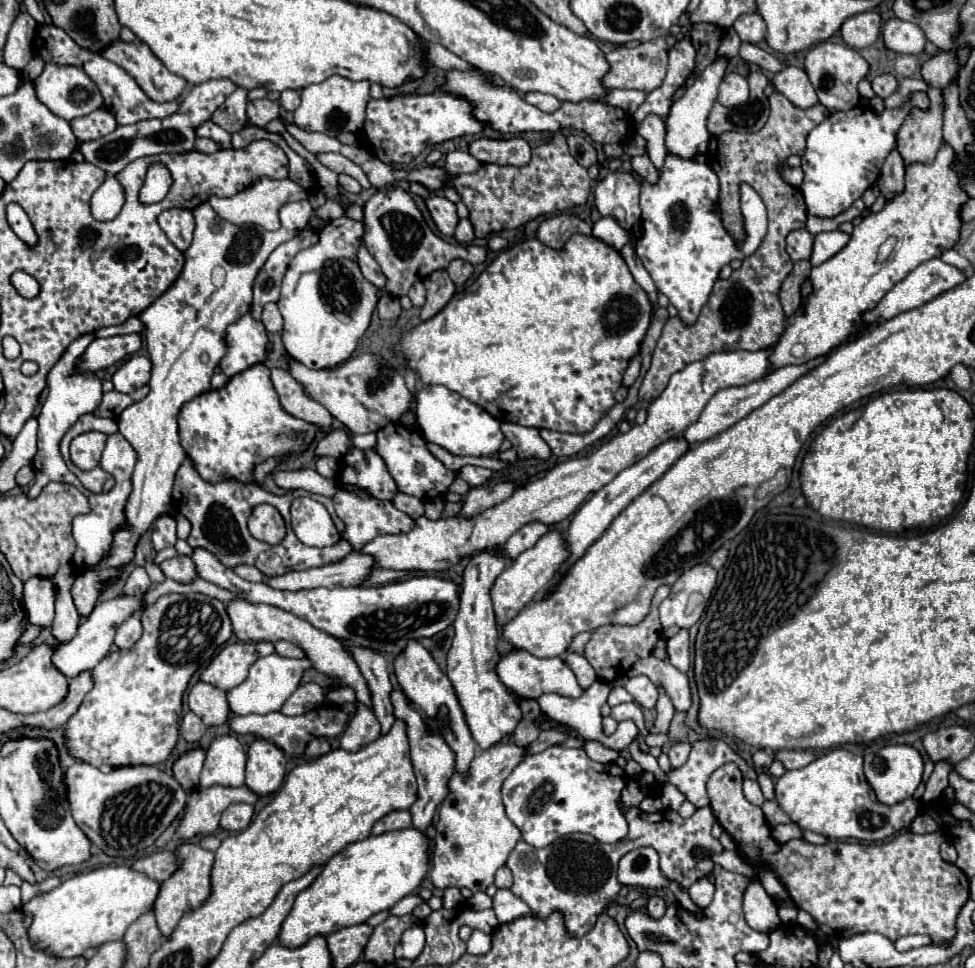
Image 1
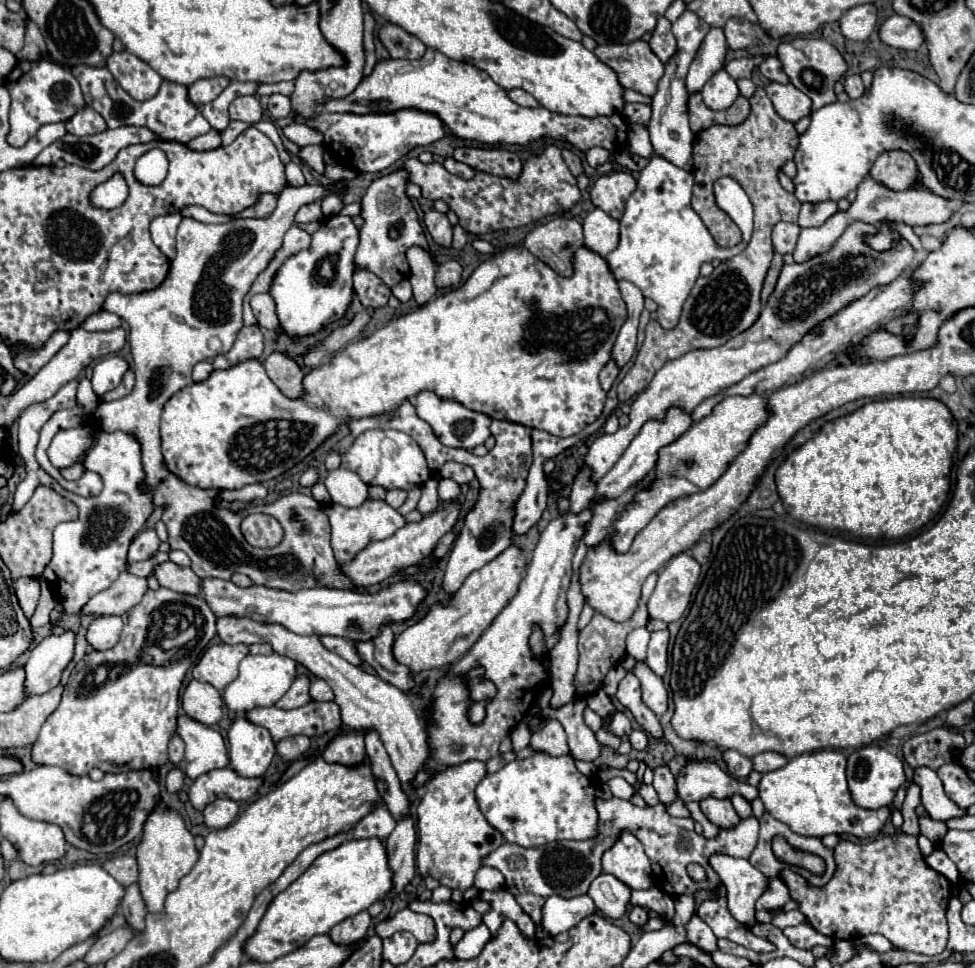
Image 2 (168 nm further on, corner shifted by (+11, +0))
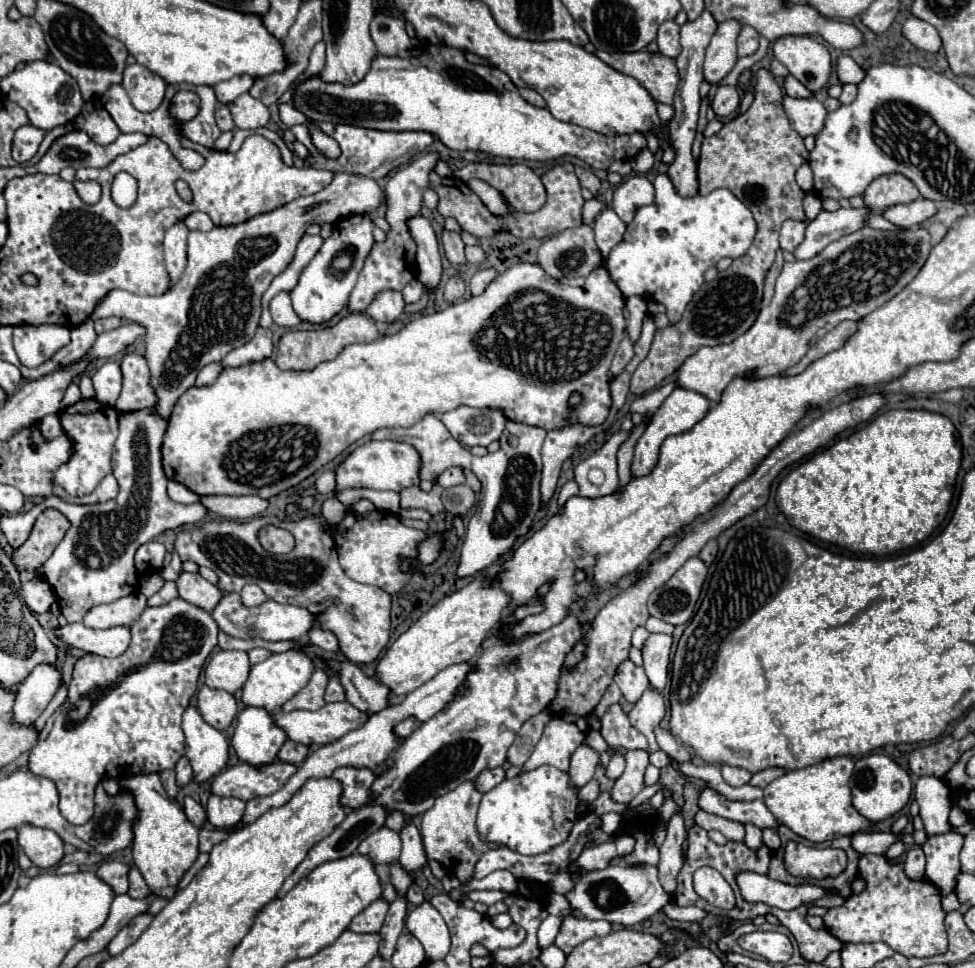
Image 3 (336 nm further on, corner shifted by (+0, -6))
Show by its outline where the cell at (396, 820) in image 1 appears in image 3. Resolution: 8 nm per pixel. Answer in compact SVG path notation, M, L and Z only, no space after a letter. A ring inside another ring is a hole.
M382 827L358 845L358 853L366 855L374 865L380 865L380 863L390 865L398 861L400 845L402 845L400 835L388 827Z

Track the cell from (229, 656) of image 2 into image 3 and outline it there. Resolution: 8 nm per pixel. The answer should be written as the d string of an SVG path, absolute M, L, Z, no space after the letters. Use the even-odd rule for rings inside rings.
M218 651L204 669L204 681L212 689L234 693L246 683L248 671L250 661L246 651Z

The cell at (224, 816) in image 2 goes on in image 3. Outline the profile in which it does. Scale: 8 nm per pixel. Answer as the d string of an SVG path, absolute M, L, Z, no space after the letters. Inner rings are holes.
M210 795L206 805L208 821L218 829L230 829L238 825L244 815L244 809L246 809L244 801L236 797L218 797L218 795Z

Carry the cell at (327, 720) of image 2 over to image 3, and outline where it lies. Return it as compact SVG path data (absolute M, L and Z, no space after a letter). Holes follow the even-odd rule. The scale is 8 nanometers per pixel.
M340 701L340 703L326 703L322 709L318 711L292 711L292 713L276 713L274 721L286 731L286 735L302 745L326 745L326 743L334 743L338 741L342 735L362 727L362 723L366 723L370 715L364 711L358 711L354 705L350 705L348 701Z

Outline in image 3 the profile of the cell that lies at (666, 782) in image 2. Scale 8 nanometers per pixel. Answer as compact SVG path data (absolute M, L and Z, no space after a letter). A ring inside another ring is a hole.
M676 813L668 821L668 833L666 841L660 847L660 863L658 863L658 879L666 893L674 893L676 889L676 877L682 867L682 843L684 843L686 831L684 831L684 819L680 813Z

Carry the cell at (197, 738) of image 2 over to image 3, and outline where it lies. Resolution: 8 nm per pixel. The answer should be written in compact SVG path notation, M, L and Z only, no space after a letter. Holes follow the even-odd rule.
M188 707L182 715L182 731L186 735L186 759L192 765L194 781L202 783L218 775L228 761L228 741L208 725L196 707Z

